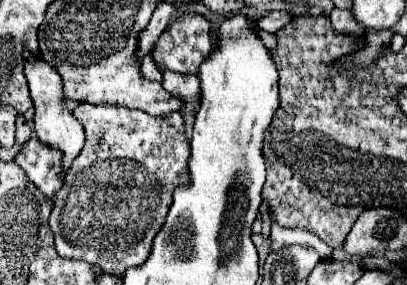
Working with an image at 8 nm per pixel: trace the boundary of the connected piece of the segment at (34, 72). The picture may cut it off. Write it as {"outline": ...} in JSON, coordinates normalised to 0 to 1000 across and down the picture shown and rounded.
{"outline":[[[59,175],[59,260],[74,302],[74,337],[84,358],[84,456],[88,477],[98,484],[98,498],[133,512],[143,526],[157,533],[152,554],[152,589],[167,596],[177,561],[197,540],[201,512],[206,512],[206,449],[201,435],[182,414],[182,400],[157,372],[157,330],[152,330],[152,274],[147,260],[133,246],[133,232],[123,232],[118,218],[108,218],[98,196],[79,196],[69,175]]]}

